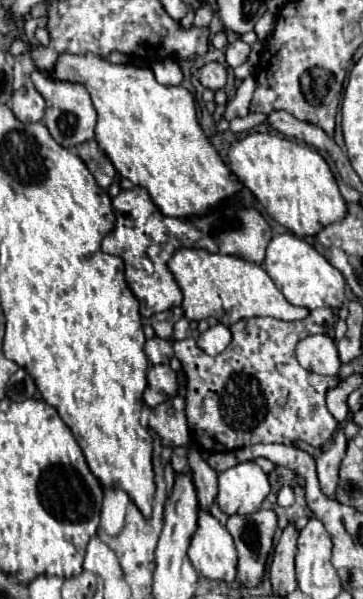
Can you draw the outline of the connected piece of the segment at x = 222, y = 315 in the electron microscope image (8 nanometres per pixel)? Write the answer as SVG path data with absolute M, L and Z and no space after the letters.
M180 248L168 262L168 268L174 272L178 286L182 288L184 302L182 310L188 320L204 320L214 316L220 324L232 326L244 318L270 316L278 320L302 320L310 312L302 306L292 306L284 294L276 288L266 270L258 264L246 262L236 256L210 254L206 250Z

